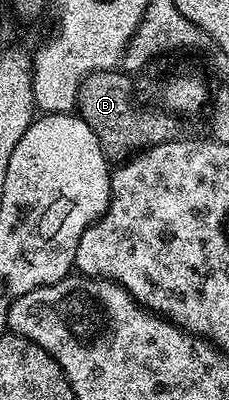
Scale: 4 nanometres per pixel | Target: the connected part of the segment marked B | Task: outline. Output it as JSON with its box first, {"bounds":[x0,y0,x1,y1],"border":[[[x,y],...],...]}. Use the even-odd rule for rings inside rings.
{"bounds":[76,68,180,163],"border":[[[111,68],[87,75],[78,89],[76,112],[96,134],[103,154],[115,163],[126,160],[133,152],[146,150],[153,143],[166,143],[180,134],[180,120],[174,114],[158,106],[143,108],[135,103],[133,80],[125,71]]]}

